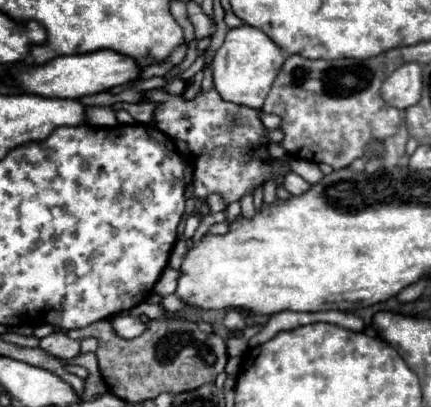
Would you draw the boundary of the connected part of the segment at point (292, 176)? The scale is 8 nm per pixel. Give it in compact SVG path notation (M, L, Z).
M289 172L289 174L285 176L283 188L287 188L293 196L299 196L299 194L305 194L305 192L311 188L311 184L309 184L307 180L303 180L301 176L297 176L295 172Z

